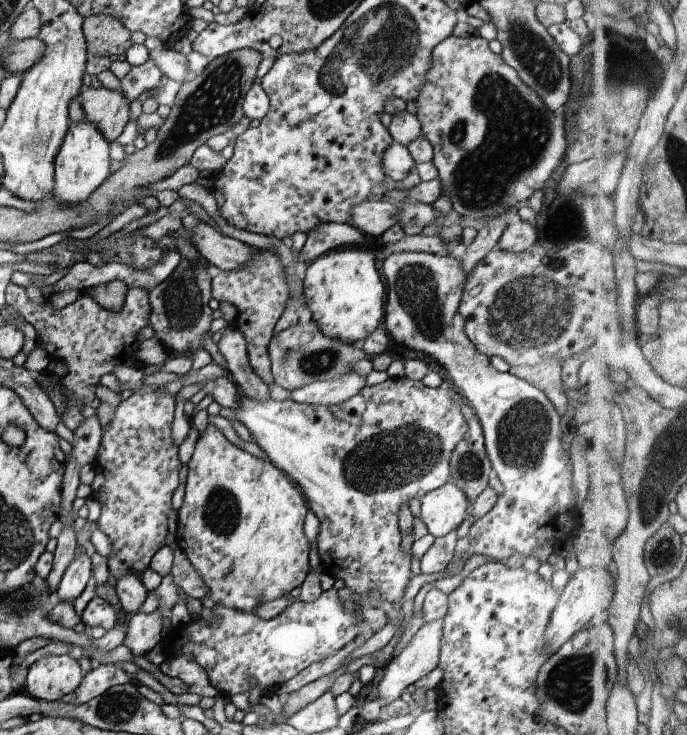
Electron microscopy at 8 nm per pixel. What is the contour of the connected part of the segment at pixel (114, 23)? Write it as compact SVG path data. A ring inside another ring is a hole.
M110 15L85 17L83 31L90 55L124 59L126 50L133 45L131 32Z

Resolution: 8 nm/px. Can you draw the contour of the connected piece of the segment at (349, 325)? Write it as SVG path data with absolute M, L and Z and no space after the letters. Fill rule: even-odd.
M350 245L324 253L305 266L302 279L305 304L312 312L312 320L319 326L324 336L359 346L382 324L385 315L386 290L382 283L383 278L376 267L374 253L367 247Z

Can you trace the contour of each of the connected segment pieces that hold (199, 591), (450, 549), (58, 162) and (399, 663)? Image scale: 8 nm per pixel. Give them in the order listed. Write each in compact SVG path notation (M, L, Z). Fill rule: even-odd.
M176 547L173 552L173 567L171 568L174 582L178 587L183 588L188 596L196 597L202 600L208 596L209 588L206 586L201 574L192 566L186 553Z
M457 530L448 532L444 537L436 537L434 544L420 563L421 574L436 574L447 568L454 557L455 545L457 542Z
M85 117L80 124L70 125L59 153L55 158L55 175L50 198L64 205L86 201L110 175L109 142Z
M444 618L434 620L434 622L426 622L426 624L412 636L412 640L410 640L402 652L392 658L380 671L376 679L376 686L378 687L379 701L382 706L396 700L402 694L404 688L408 688L410 684L415 685L419 679L424 678L424 676L427 676L432 670L438 667L442 639L442 622L444 622Z

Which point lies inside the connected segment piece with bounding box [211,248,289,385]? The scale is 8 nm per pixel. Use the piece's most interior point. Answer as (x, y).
(256, 293)

